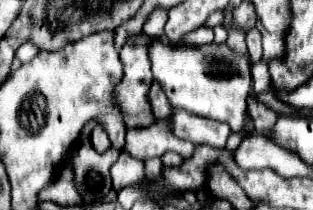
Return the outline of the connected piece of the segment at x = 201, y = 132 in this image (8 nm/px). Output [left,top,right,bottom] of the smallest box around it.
[170,111,230,147]

